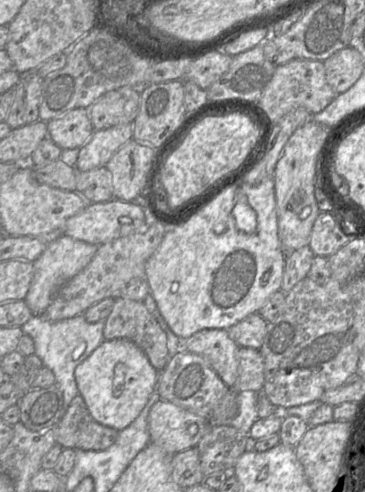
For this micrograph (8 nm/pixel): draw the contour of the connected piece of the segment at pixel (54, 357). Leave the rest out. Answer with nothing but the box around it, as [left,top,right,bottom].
[21,314,105,412]

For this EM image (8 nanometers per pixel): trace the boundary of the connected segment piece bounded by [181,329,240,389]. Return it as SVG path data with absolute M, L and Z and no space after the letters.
M202 329L181 340L181 349L204 357L230 389L238 382L239 348L227 329Z

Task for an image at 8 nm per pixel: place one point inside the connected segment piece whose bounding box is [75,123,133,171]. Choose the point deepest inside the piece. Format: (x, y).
(96, 152)

